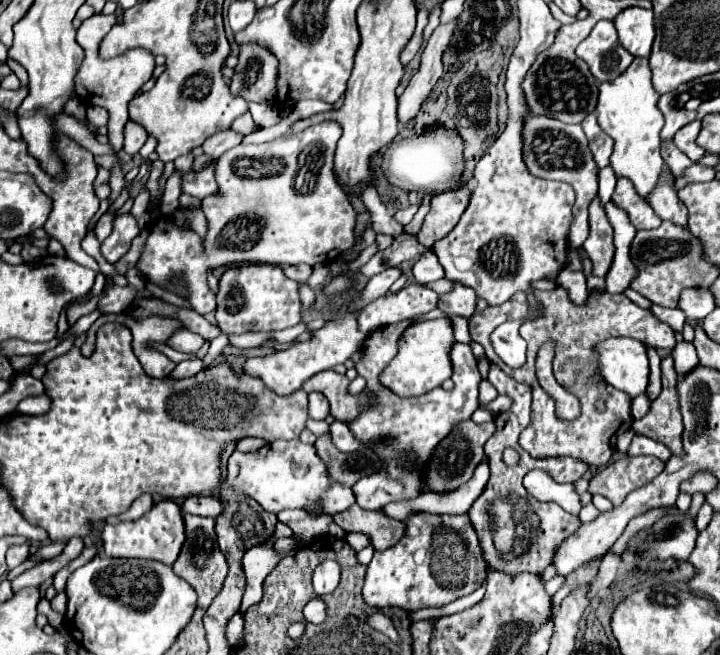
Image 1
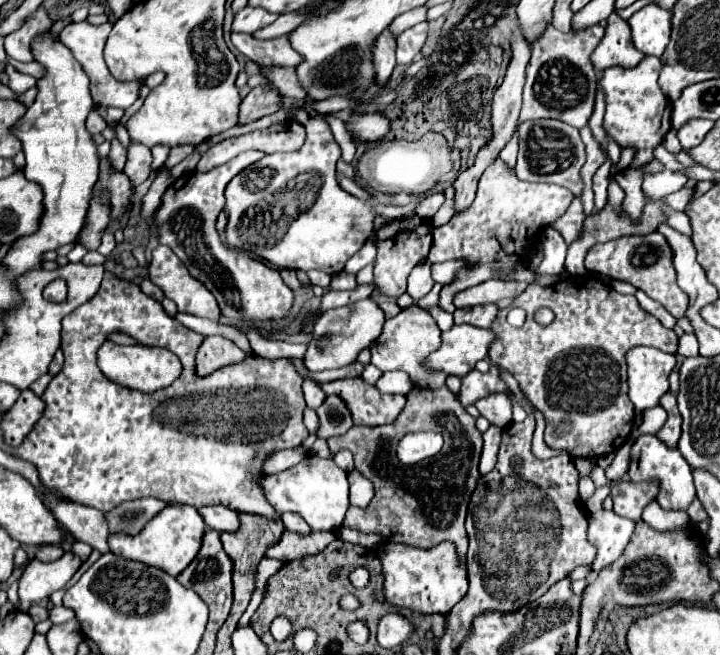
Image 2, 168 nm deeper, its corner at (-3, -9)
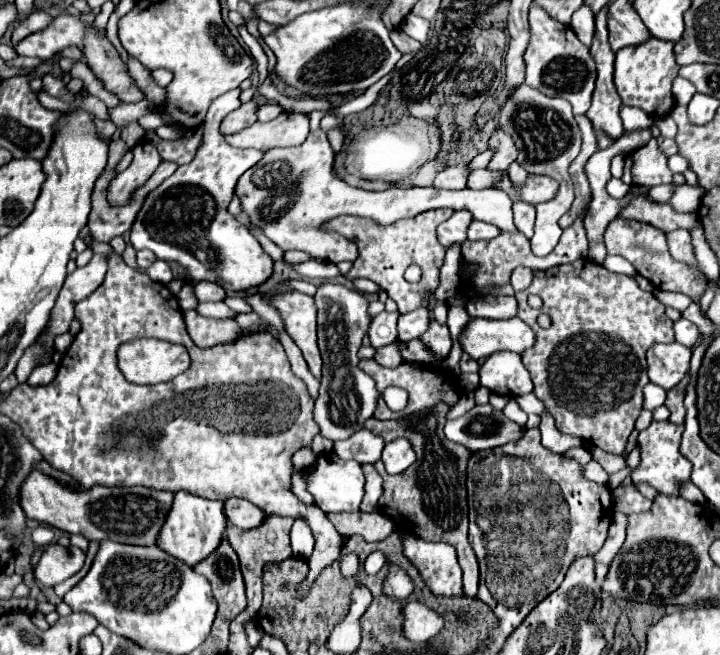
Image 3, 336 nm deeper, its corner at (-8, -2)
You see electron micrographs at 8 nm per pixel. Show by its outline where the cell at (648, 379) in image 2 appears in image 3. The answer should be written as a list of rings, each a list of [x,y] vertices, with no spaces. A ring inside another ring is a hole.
[[[654,344],[648,354],[648,376],[650,382],[662,386],[664,390],[674,388],[690,370],[692,348],[672,344]]]

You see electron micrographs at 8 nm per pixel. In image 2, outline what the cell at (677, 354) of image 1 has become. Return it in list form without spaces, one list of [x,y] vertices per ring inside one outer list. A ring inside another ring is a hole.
[[[683,335],[681,339],[679,339],[679,351],[677,351],[679,355],[683,355],[683,357],[695,357],[695,355],[699,355],[697,353],[697,339],[695,339],[695,335]]]

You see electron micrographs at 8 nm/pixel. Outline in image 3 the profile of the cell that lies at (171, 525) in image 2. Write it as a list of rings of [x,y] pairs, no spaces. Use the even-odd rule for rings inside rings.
[[[176,492],[172,510],[158,536],[158,548],[190,566],[196,566],[200,560],[210,556],[210,552],[216,550],[216,546],[220,546],[226,526],[228,518],[224,516],[224,502],[206,500],[190,492]]]

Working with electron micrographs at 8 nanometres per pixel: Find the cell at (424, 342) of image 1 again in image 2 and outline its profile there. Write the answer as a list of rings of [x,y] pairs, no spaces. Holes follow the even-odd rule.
[[[453,325],[449,331],[441,333],[443,343],[427,359],[423,367],[431,371],[441,371],[447,377],[465,377],[477,361],[487,357],[487,347],[495,339],[489,329],[479,329],[471,325]]]

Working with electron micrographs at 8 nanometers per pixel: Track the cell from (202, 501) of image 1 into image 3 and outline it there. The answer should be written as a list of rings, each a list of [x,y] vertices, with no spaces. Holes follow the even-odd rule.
[[[230,498],[226,500],[226,516],[230,524],[242,528],[242,530],[252,530],[258,528],[266,520],[266,512],[256,508],[252,502],[242,500],[242,498]]]

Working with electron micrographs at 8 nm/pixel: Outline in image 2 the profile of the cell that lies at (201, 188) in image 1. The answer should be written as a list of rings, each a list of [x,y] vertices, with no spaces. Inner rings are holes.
[[[245,151],[225,165],[215,167],[207,173],[187,173],[173,181],[163,195],[163,205],[155,213],[159,223],[159,243],[173,249],[173,253],[187,265],[189,273],[205,283],[215,295],[221,315],[239,327],[263,323],[271,319],[283,319],[293,307],[293,291],[285,285],[279,269],[263,265],[263,261],[251,259],[249,253],[237,251],[221,243],[215,231],[215,219],[223,209],[223,191],[227,183],[245,167],[259,161],[261,151]]]

